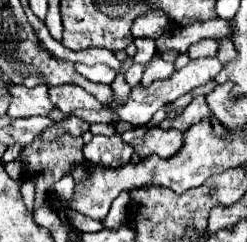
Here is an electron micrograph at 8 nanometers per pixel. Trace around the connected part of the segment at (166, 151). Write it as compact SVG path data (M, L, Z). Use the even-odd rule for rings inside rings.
M154 128L150 134L146 134L138 144L136 144L136 154L140 158L146 158L150 154L158 154L162 158L172 156L182 142L182 132L178 130L162 130Z

